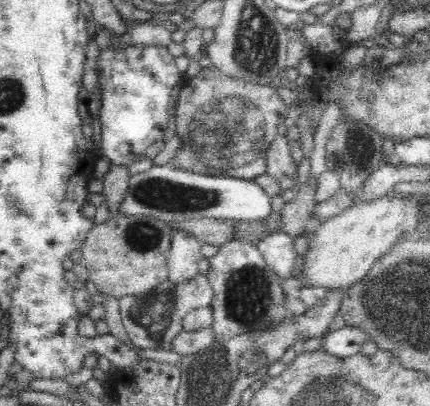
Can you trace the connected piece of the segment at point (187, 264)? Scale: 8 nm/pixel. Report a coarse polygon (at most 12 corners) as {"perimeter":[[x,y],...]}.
{"perimeter":[[172,230],[166,259],[172,285],[198,274],[202,243]]}

